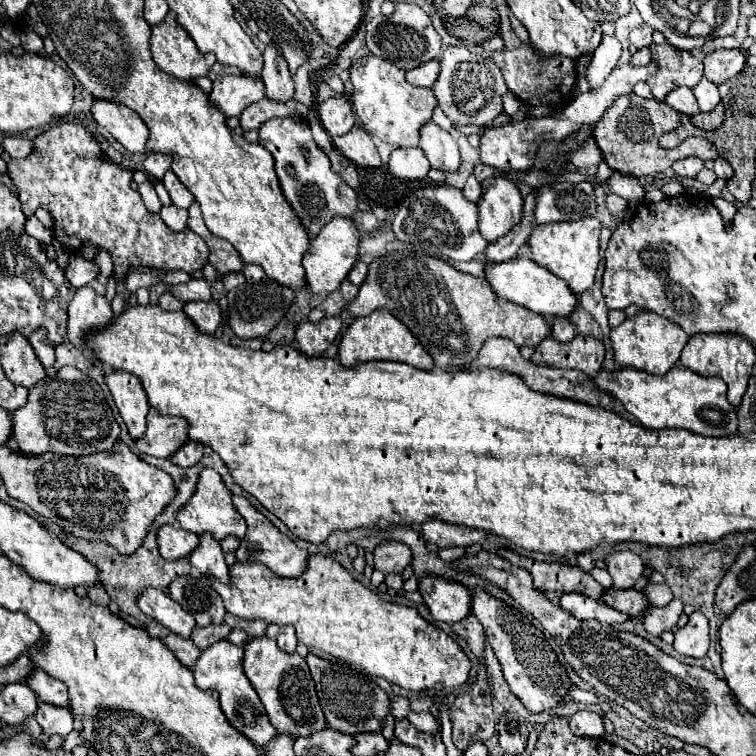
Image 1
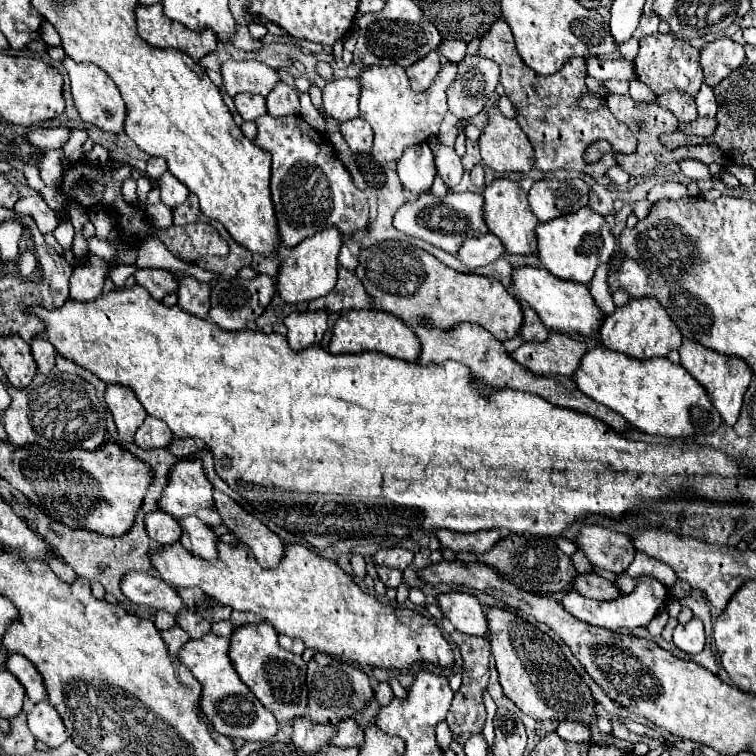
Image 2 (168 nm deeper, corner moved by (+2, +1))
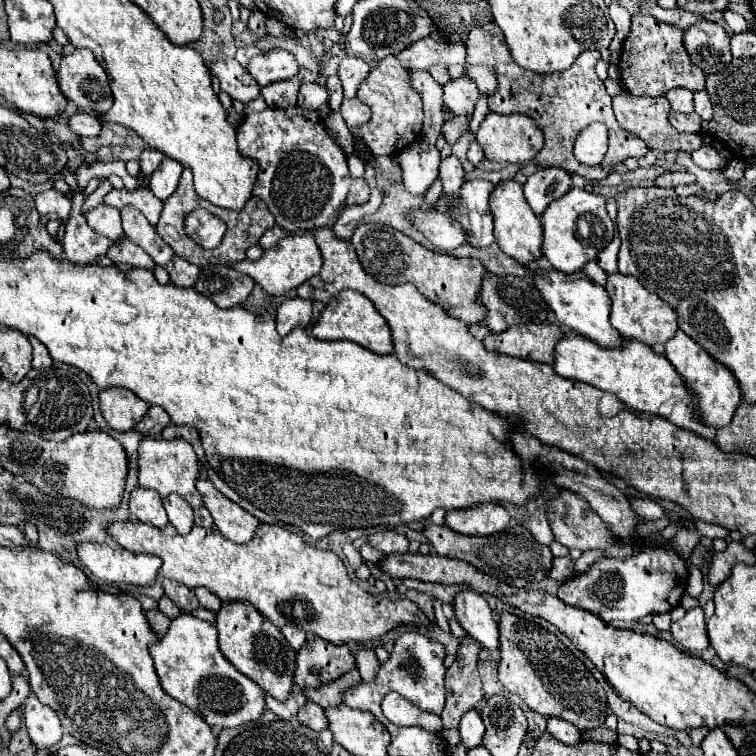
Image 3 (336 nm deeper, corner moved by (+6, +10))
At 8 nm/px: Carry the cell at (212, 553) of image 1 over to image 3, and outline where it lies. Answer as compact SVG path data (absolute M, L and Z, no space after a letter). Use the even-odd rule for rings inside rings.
M171 494L169 498L163 500L163 506L167 510L167 516L169 516L169 522L177 528L179 534L189 534L191 528L193 528L193 510L191 506L177 494Z

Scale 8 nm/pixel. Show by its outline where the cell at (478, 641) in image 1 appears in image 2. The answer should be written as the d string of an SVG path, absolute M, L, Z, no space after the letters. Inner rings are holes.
M459 631L451 633L451 639L455 641L455 645L461 651L461 659L463 659L463 685L455 691L455 699L453 705L447 713L447 723L453 731L453 741L457 741L459 745L463 745L471 735L481 733L483 723L485 723L485 705L483 705L483 689L489 683L489 641L485 637L471 637Z

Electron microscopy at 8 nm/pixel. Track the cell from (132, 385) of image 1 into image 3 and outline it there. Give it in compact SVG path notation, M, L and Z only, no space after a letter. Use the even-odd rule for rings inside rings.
M107 388L99 394L101 414L113 430L127 432L145 416L149 404L127 388Z

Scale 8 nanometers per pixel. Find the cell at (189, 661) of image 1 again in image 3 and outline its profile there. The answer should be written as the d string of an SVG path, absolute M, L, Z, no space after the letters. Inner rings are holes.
M149 610L149 612L145 612L145 616L147 616L147 622L151 624L151 628L155 628L155 632L159 636L165 636L167 634L171 620L165 618L165 614L161 614L159 610Z

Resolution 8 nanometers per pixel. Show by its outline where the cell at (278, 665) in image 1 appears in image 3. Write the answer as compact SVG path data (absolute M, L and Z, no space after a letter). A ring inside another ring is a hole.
M247 602L223 604L217 612L217 630L219 630L219 648L223 656L247 678L251 678L263 692L271 694L279 702L287 702L293 688L293 672L297 668L297 652L285 642L273 622L259 614Z

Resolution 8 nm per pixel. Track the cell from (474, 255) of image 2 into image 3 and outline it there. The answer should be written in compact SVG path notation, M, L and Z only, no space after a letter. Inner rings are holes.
M417 210L413 218L415 218L415 226L425 234L425 238L445 254L467 244L469 234L453 218L445 218L435 210L427 210L427 212Z

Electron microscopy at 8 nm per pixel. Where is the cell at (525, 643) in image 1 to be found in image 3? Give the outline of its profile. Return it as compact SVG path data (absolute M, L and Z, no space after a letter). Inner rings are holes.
M511 612L499 614L497 676L501 684L511 694L517 694L533 712L563 718L579 730L597 728L607 718L609 706L601 684L555 634L531 618L515 616Z

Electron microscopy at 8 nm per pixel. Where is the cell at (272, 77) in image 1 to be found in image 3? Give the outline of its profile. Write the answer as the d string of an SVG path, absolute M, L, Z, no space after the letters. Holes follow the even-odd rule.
M297 78L279 80L265 88L261 88L261 96L265 98L269 108L291 108L297 106L297 94L299 94L301 82Z

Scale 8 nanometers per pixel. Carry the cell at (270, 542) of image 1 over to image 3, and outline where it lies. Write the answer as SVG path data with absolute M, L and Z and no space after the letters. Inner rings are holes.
M199 480L197 490L201 492L203 504L211 512L215 526L225 538L237 544L249 544L255 538L257 524L261 522L253 514L223 496L209 480Z

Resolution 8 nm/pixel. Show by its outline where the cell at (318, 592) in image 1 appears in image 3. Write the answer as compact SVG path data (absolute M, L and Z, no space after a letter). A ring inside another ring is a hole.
M131 520L131 522L115 522L109 526L109 536L113 536L123 548L137 552L137 554L153 554L163 560L161 566L161 576L169 580L177 580L185 584L187 588L209 588L215 592L221 602L237 602L245 600L253 604L265 618L269 618L277 628L283 626L301 626L305 632L313 632L315 636L335 644L343 646L349 642L373 642L381 640L387 632L395 628L421 628L431 632L431 620L419 610L419 606L413 600L389 600L389 598L377 598L363 588L359 588L349 576L347 570L337 554L331 550L319 550L303 542L301 536L283 530L281 526L271 526L271 524L259 524L259 530L255 534L255 540L251 544L235 544L227 538L221 536L219 530L215 528L201 528L193 526L193 530L187 536L177 534L173 526L165 528L155 528L147 526L143 522Z

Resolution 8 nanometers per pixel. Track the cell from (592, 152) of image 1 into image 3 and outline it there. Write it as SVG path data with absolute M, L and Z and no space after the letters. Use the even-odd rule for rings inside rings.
M495 22L477 26L467 36L467 64L489 64L495 66L497 70L499 88L489 98L489 110L497 114L517 112L533 118L545 136L545 146L535 156L537 166L559 166L565 168L569 174L579 174L587 180L603 180L625 158L629 156L641 158L649 150L641 138L623 130L615 120L615 114L611 112L611 96L607 94L603 82L595 74L595 64L599 58L601 54L597 50L585 50L585 54L579 54L575 64L561 74L533 74L531 70L525 70L517 66L517 62L513 62L513 56L509 54L509 46L505 46L501 28ZM591 122L603 122L607 126L609 152L605 154L605 160L601 164L589 168L575 160L573 142L579 130L589 126Z

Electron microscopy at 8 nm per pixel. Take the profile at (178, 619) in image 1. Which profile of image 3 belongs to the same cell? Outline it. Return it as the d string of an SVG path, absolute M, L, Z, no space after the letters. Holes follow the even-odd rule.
M87 542L79 546L79 560L95 578L115 584L153 586L159 578L161 558L151 554L133 554L129 550L113 550L107 544Z

